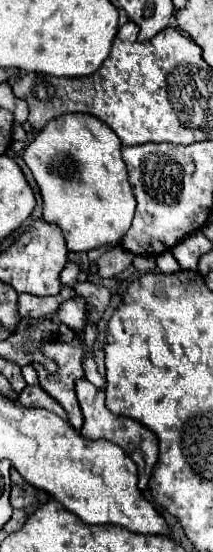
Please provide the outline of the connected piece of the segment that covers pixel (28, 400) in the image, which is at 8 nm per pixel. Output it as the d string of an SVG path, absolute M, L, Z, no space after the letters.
M26 385L24 391L20 393L20 403L26 407L38 407L38 409L48 409L52 413L56 413L62 419L68 419L68 415L64 413L62 405L58 401L54 401L52 397L48 397L48 393L44 393L44 389L40 389L40 385Z

